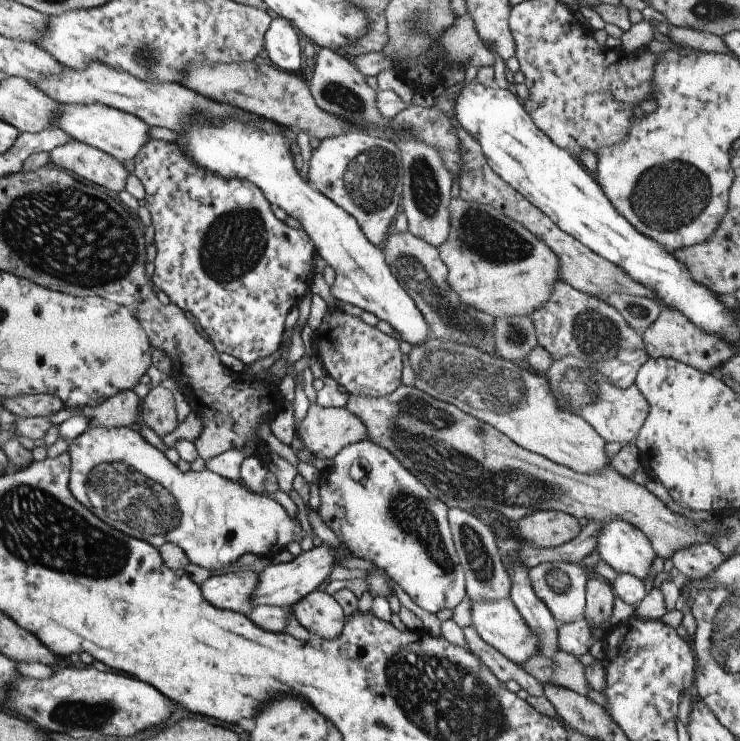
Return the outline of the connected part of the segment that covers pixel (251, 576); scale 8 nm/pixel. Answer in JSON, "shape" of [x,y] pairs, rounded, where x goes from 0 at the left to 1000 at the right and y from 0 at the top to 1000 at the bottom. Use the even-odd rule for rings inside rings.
{"shape":[[[309,768],[300,773],[286,775],[270,791],[273,804],[284,815],[327,829],[338,829],[343,823],[341,802],[349,791],[346,769]]]}

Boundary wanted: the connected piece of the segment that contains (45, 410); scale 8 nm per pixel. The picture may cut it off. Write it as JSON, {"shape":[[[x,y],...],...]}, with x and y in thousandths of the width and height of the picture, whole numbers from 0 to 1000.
{"shape":[[[65,530],[5,537],[3,548],[8,548],[8,553],[14,553],[22,561],[32,564],[68,564],[70,559],[89,549],[78,534]]]}

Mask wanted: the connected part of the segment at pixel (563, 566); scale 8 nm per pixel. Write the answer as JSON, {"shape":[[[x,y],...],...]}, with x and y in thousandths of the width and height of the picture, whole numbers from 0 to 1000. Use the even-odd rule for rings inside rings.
{"shape":[[[765,757],[734,758],[714,769],[714,780],[724,804],[738,815],[754,842],[773,842],[791,829],[792,788],[799,781],[799,769],[782,760]]]}

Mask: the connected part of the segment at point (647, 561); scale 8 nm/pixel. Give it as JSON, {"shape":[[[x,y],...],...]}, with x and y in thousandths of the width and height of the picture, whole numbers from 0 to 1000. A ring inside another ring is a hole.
{"shape":[[[842,702],[818,704],[808,721],[805,745],[835,775],[854,775],[872,785],[888,752],[878,727]]]}

